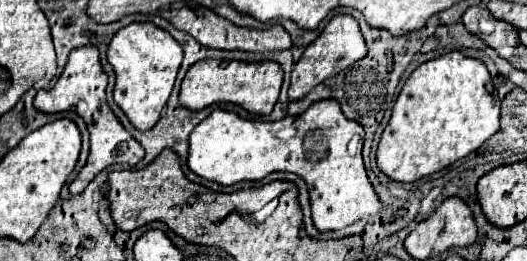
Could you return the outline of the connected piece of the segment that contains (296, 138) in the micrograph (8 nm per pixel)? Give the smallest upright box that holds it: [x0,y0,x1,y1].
[188,99,382,231]

